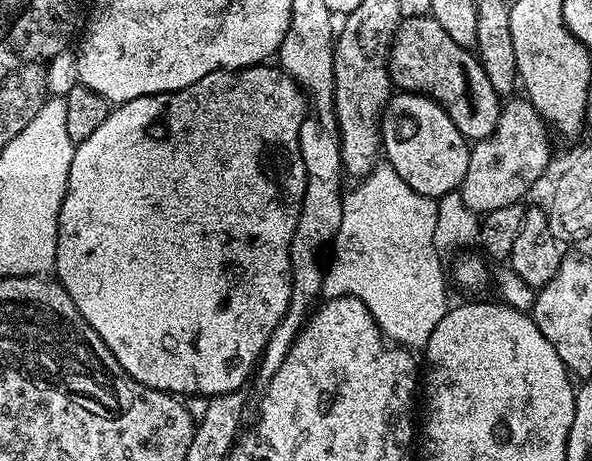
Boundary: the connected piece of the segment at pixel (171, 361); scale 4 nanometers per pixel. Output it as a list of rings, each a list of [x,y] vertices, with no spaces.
[[[261,63],[259,65],[250,65],[246,69],[219,69],[210,75],[202,75],[202,79],[198,79],[198,83],[190,83],[190,87],[182,87],[173,93],[155,93],[154,95],[146,95],[138,99],[121,101],[108,112],[102,123],[95,128],[94,133],[88,139],[73,148],[72,162],[70,163],[70,179],[66,187],[64,202],[60,208],[60,218],[58,219],[54,277],[55,280],[60,282],[62,288],[68,292],[70,299],[74,299],[74,307],[78,307],[82,319],[86,319],[86,323],[90,323],[90,327],[94,327],[94,331],[102,339],[102,343],[106,343],[106,347],[110,347],[114,359],[118,359],[118,363],[134,378],[138,385],[144,385],[148,389],[157,389],[163,393],[171,393],[173,395],[197,393],[202,399],[221,397],[225,393],[232,393],[245,388],[243,385],[244,380],[248,377],[248,372],[253,368],[252,373],[257,368],[256,360],[263,355],[264,348],[268,345],[268,340],[274,335],[277,336],[279,323],[283,316],[287,314],[288,304],[291,299],[291,241],[294,239],[295,229],[298,227],[299,213],[308,177],[299,147],[299,128],[304,125],[305,118],[306,94],[304,90],[282,68],[272,63]]]

